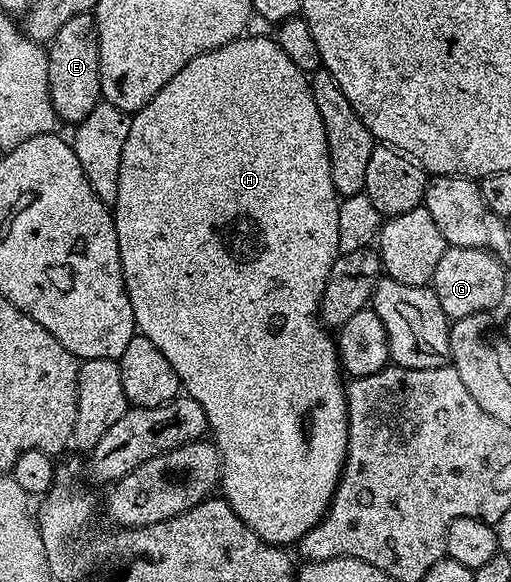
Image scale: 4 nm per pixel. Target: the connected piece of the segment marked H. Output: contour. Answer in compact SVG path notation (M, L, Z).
M252 33L203 53L195 57L195 61L187 61L187 65L183 65L183 69L179 69L179 73L175 73L175 77L171 77L171 81L167 81L155 97L151 97L149 104L130 118L119 165L119 193L111 204L123 281L137 322L137 331L149 338L159 353L163 353L178 375L184 394L203 405L209 422L208 434L221 457L220 494L256 535L274 545L296 544L328 513L329 502L345 467L349 424L341 359L337 355L334 336L319 318L323 289L327 285L331 265L339 254L340 202L331 181L331 161L323 117L319 117L319 109L315 109L315 97L309 88L309 80L310 76L300 71L287 58L287 53L279 49L276 38L264 39Z

